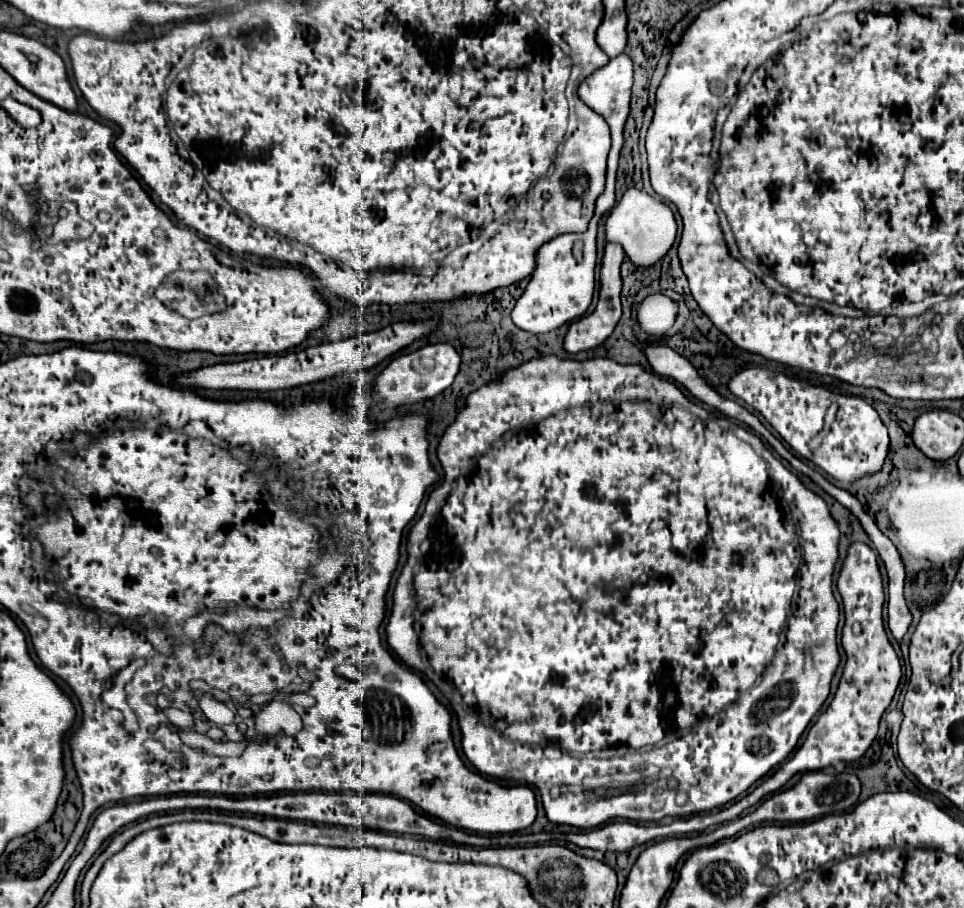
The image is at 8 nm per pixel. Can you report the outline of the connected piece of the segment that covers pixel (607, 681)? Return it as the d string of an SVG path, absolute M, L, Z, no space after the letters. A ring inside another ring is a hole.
M547 355L547 357L529 359L529 361L521 363L519 367L507 369L503 379L499 379L497 383L487 383L487 385L479 387L477 391L469 393L467 399L465 399L465 407L457 413L457 419L453 421L453 425L449 425L443 431L443 437L441 437L441 441L437 445L437 457L439 457L439 463L443 467L443 479L441 479L441 485L435 487L429 493L429 499L427 499L429 501L427 504L433 505L435 510L434 513L431 513L432 507L426 507L421 519L413 525L408 534L407 551L409 556L405 567L403 567L398 577L395 591L393 591L393 611L391 611L389 623L385 627L385 633L387 633L389 647L409 667L415 667L417 671L425 673L427 679L431 683L435 683L437 689L443 695L449 697L451 709L455 711L457 721L459 721L463 753L465 753L465 757L471 761L471 765L479 773L495 777L495 779L521 781L521 783L535 785L541 791L541 801L543 801L543 807L545 807L545 813L547 813L549 821L553 821L553 823L567 823L567 825L573 825L573 827L587 829L587 827L597 827L597 825L613 821L613 819L658 822L661 817L667 817L667 815L671 815L671 817L685 817L685 815L705 813L709 809L715 809L715 807L721 807L721 805L733 801L735 797L745 793L757 779L761 779L767 771L771 771L775 765L779 765L779 763L783 763L787 759L787 755L795 749L801 733L807 729L809 721L815 717L815 713L825 703L825 699L829 695L829 685L831 685L833 673L835 673L835 669L839 667L839 661L841 661L839 651L837 651L839 605L837 605L837 601L833 597L833 571L835 571L835 561L837 561L839 529L837 529L835 521L831 519L825 501L809 490L801 482L800 478L787 469L770 450L767 451L765 443L757 435L745 431L741 425L731 423L727 417L719 417L715 413L705 411L701 405L691 401L675 383L669 383L669 381L661 379L659 375L649 373L643 365L621 365L621 363L615 363L613 359L607 359L607 357L573 361L573 359L557 359L553 355ZM639 393L645 393L647 399L639 399L641 397ZM434 515L439 515L439 521L437 521L437 525L433 525L433 531L430 531ZM419 543L421 543L421 553L423 555L421 555L421 559L418 561L417 549L415 547L419 547ZM415 609L419 609L419 613L421 613L419 615L421 635L417 635L415 629L413 629L413 611ZM501 721L505 723L505 729L495 729L495 725L501 725ZM671 733L681 733L681 735L675 737L673 741L661 745L661 747L655 747L649 753L635 755L635 761L631 761L629 765L621 763L621 761L615 761L615 759L597 757L597 751L599 753L607 751L611 747L611 743L625 743L625 745L629 745L633 749L641 749L645 745L659 743L661 739L665 739ZM585 775L597 775L597 787L593 787L593 789L585 787L583 789L583 777ZM679 789L683 789L687 793L687 803L685 805L677 805L675 803L675 793Z

